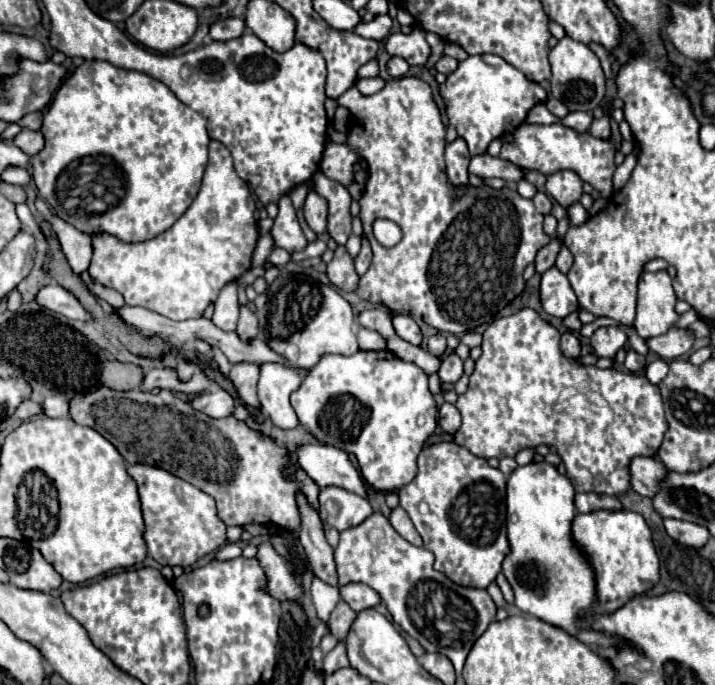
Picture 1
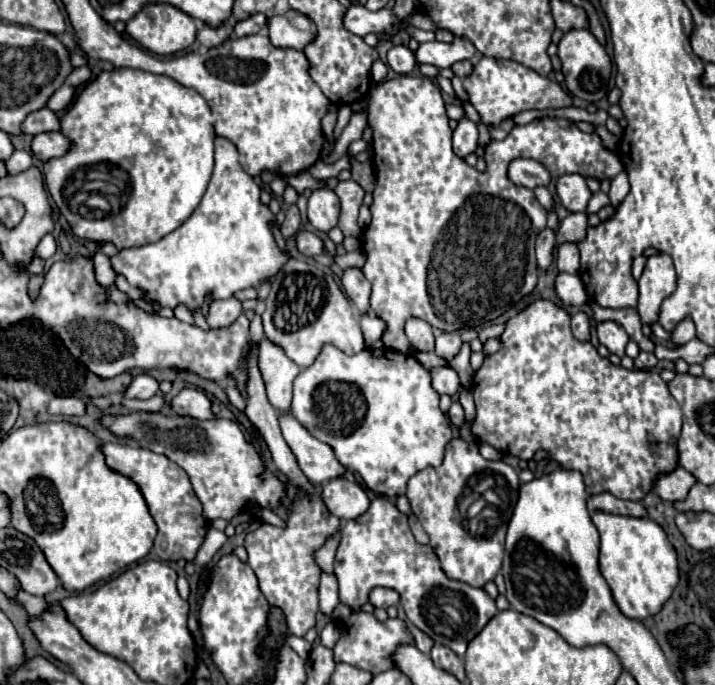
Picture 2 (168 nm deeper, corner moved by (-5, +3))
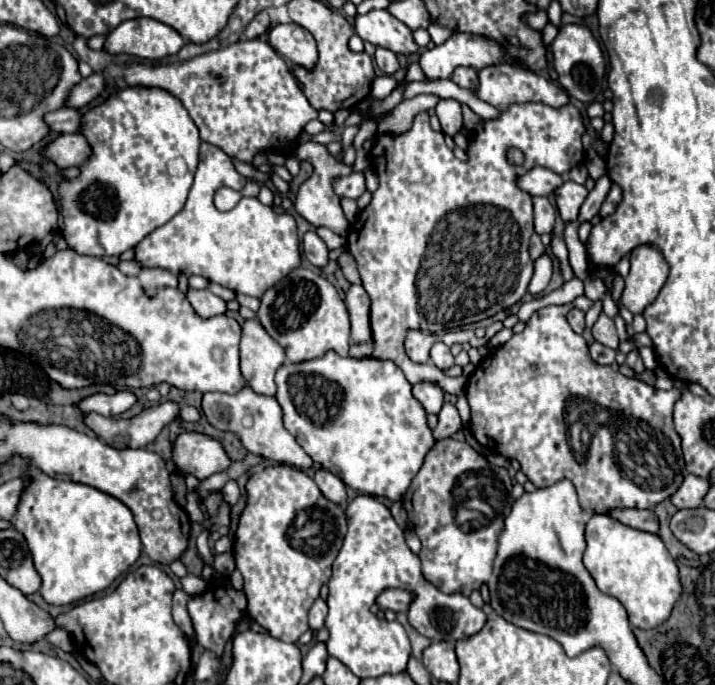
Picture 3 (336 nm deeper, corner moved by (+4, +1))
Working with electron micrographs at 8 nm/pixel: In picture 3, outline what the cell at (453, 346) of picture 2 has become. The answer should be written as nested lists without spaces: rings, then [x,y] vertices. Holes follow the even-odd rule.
[[[437,341],[433,347],[431,347],[431,361],[439,367],[439,369],[447,369],[453,365],[453,355],[451,355],[451,349],[443,343],[443,341]]]

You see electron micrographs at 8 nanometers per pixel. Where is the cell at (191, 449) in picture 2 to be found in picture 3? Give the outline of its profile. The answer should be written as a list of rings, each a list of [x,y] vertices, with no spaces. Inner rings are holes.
[[[185,431],[173,441],[171,461],[183,475],[193,475],[199,481],[231,467],[221,441],[197,431]],[[189,445],[191,449],[185,449]]]

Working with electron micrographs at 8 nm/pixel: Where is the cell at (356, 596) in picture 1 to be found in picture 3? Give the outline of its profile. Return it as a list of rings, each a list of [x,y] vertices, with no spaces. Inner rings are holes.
[[[387,589],[377,597],[377,605],[381,609],[391,609],[391,611],[407,611],[411,603],[411,593],[403,591],[403,589]]]

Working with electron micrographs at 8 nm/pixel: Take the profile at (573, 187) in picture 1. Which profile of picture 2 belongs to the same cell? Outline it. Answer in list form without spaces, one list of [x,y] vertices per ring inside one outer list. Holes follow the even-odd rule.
[[[562,175],[556,183],[558,197],[568,211],[586,211],[586,205],[592,197],[592,191],[586,185],[582,175]]]

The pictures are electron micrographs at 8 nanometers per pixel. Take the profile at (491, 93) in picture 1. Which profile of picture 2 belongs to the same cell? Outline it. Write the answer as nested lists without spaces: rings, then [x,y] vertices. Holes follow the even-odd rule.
[[[482,57],[474,65],[474,73],[464,79],[464,89],[468,91],[470,103],[480,113],[484,125],[498,125],[502,119],[526,109],[560,109],[572,105],[572,97],[556,81],[550,81],[524,65],[506,59]]]

